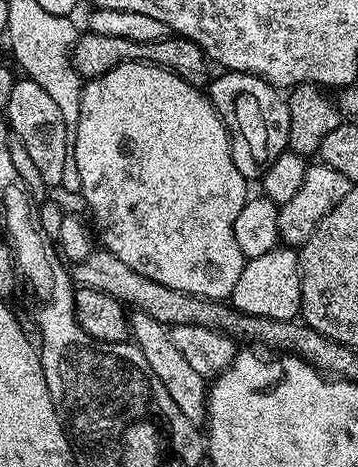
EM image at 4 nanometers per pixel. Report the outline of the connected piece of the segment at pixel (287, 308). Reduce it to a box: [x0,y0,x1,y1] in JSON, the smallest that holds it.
[230,248,301,322]

